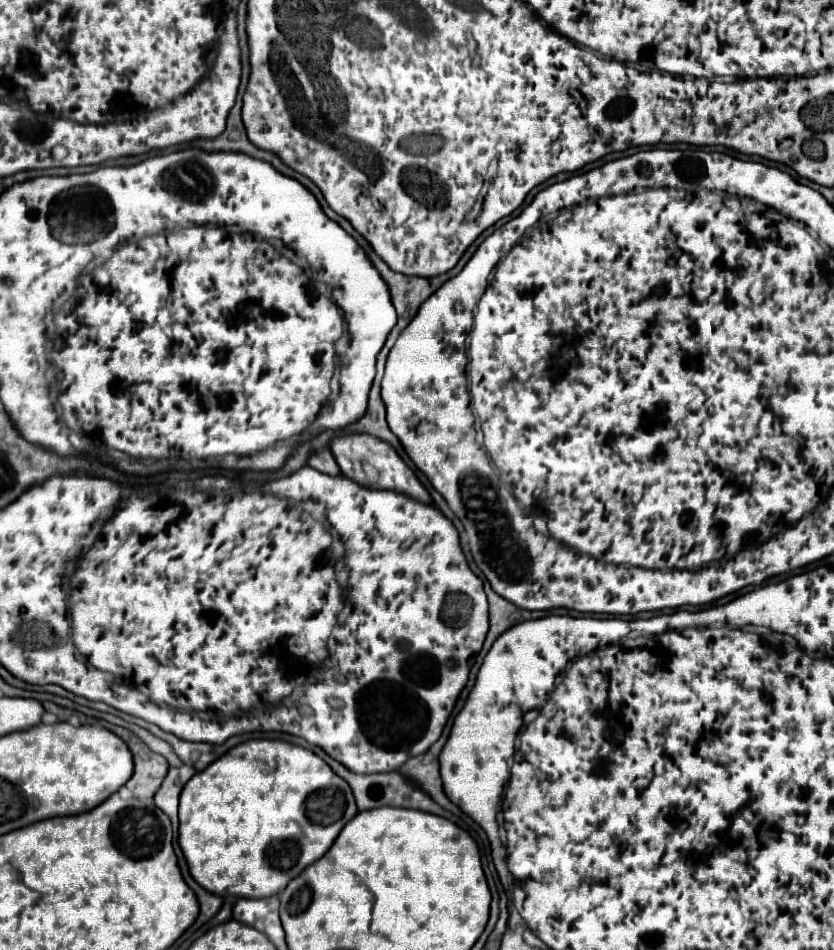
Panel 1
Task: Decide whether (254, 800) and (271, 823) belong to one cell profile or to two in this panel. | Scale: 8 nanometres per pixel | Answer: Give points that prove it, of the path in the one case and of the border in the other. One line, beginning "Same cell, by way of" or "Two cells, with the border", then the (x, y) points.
Same cell, by way of (265, 812)

